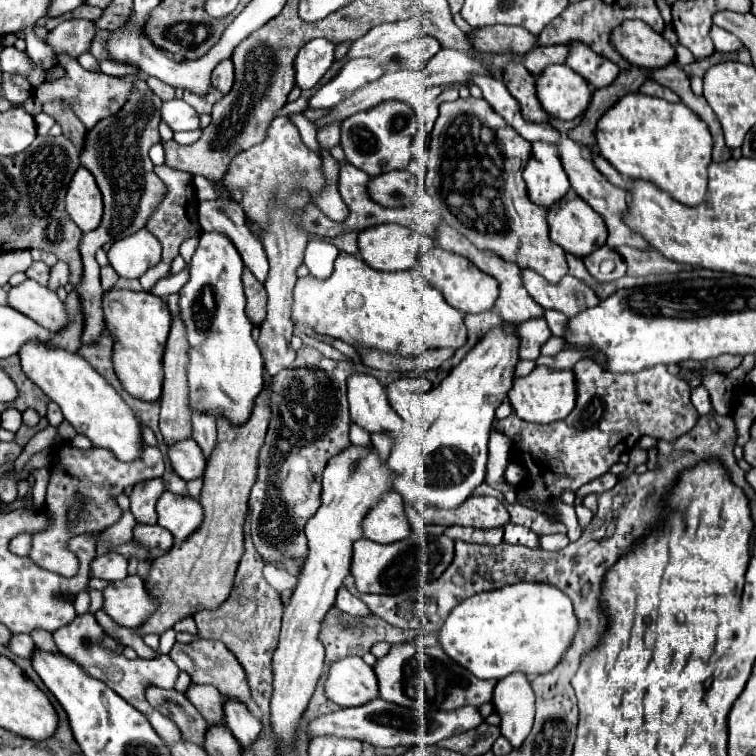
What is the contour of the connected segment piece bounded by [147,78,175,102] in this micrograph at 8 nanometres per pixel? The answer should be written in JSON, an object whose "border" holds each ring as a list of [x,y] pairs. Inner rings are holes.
{"border":[[[147,78],[147,86],[151,86],[151,90],[165,102],[169,98],[175,98],[175,90],[171,86],[167,86],[165,82],[157,80],[157,78]]]}

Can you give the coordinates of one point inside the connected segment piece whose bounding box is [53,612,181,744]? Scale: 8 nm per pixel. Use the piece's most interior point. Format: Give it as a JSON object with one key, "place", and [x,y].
{"place":[82,640]}

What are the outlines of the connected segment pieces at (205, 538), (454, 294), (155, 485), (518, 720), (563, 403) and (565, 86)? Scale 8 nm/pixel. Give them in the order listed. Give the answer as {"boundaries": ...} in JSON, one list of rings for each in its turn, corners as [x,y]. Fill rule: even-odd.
{"boundaries":[[[[265,374],[263,394],[255,400],[251,418],[243,426],[231,426],[225,418],[217,418],[217,446],[209,456],[207,470],[203,476],[201,506],[205,510],[205,520],[197,534],[191,534],[183,544],[173,546],[165,556],[151,562],[151,572],[145,578],[151,594],[157,596],[157,612],[137,628],[137,634],[163,634],[167,628],[197,610],[213,610],[223,604],[223,598],[231,594],[235,570],[239,558],[243,556],[243,526],[249,512],[249,492],[255,484],[259,450],[263,448],[263,438],[271,420],[271,382]]],[[[439,246],[427,248],[419,258],[419,270],[421,270],[423,278],[427,278],[427,282],[431,282],[431,286],[435,286],[443,294],[443,298],[447,300],[449,306],[453,306],[465,314],[487,312],[493,308],[493,304],[497,300],[497,294],[499,294],[497,280],[491,278],[489,274],[481,272],[465,256],[441,250]]],[[[163,478],[145,480],[145,482],[139,482],[139,484],[133,486],[133,492],[131,492],[129,500],[131,500],[131,512],[133,512],[137,522],[157,524],[155,504],[161,498],[163,492],[165,492]]],[[[509,674],[493,690],[493,706],[501,716],[501,734],[517,748],[531,732],[535,716],[535,692],[523,674]]],[[[537,366],[529,376],[515,378],[513,388],[509,390],[509,402],[515,410],[515,414],[521,420],[537,422],[537,424],[549,424],[567,418],[567,414],[575,408],[577,400],[577,384],[573,370],[547,370],[545,366]]],[[[565,64],[547,66],[535,76],[535,88],[543,110],[561,120],[573,120],[591,102],[589,82]]]]}

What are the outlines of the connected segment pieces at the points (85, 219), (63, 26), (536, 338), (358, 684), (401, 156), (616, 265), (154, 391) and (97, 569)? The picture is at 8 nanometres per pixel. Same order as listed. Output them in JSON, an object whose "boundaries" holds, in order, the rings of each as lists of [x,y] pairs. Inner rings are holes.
{"boundaries":[[[[83,166],[75,172],[69,184],[65,204],[67,204],[67,212],[71,220],[83,232],[91,232],[99,226],[103,218],[103,198],[99,194],[95,178]]],[[[71,18],[67,22],[61,22],[55,30],[49,32],[47,44],[51,44],[55,52],[67,52],[73,58],[77,58],[79,54],[87,52],[95,32],[94,22]]],[[[531,318],[517,326],[517,336],[521,338],[519,358],[521,360],[537,360],[541,344],[551,336],[545,318]]],[[[347,656],[329,668],[325,694],[343,708],[363,706],[379,694],[377,676],[359,656]]],[[[387,100],[367,112],[349,116],[341,124],[341,146],[345,150],[347,162],[367,172],[369,176],[379,176],[391,170],[403,170],[409,166],[413,154],[413,138],[417,134],[417,116],[411,106],[395,100]]],[[[601,246],[599,250],[591,252],[589,256],[583,258],[589,274],[597,280],[597,282],[613,282],[621,276],[625,276],[625,262],[623,258],[619,258],[619,254],[615,250],[611,250],[609,246]]],[[[109,290],[103,296],[105,324],[113,334],[113,368],[123,388],[143,402],[157,402],[163,382],[163,354],[169,336],[171,312],[163,298],[149,292]]],[[[109,552],[105,556],[97,556],[91,562],[91,576],[103,578],[103,580],[109,580],[109,582],[123,580],[127,576],[127,564],[129,562],[121,554]]]]}

